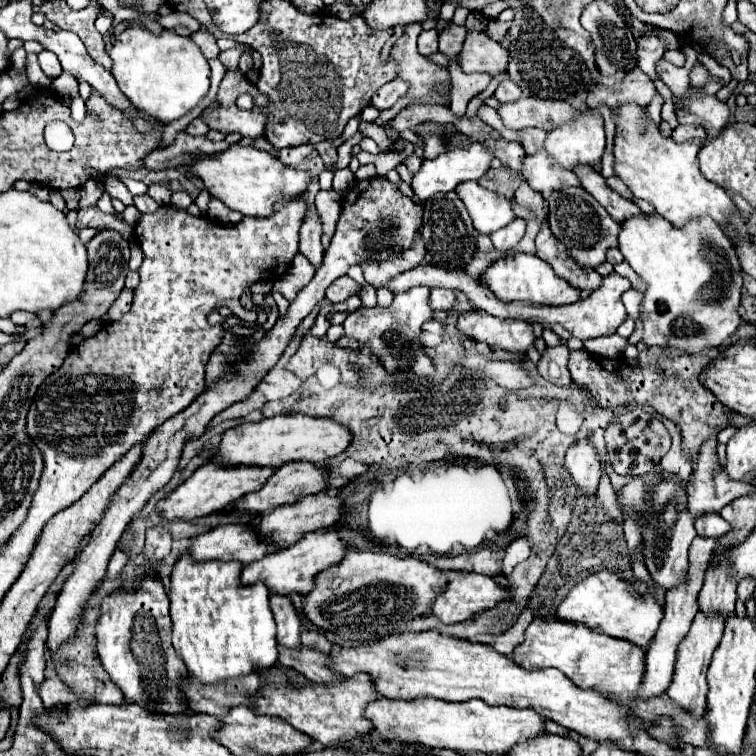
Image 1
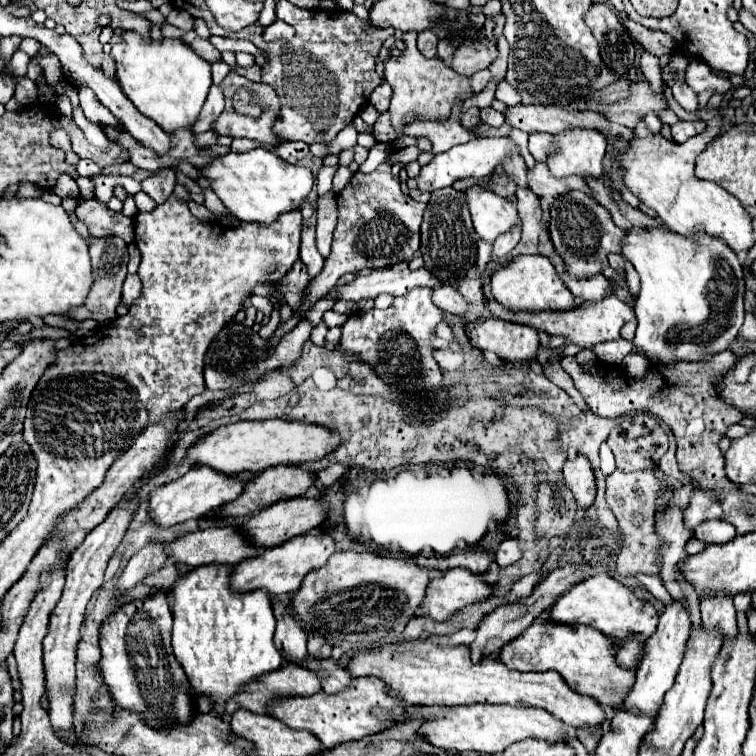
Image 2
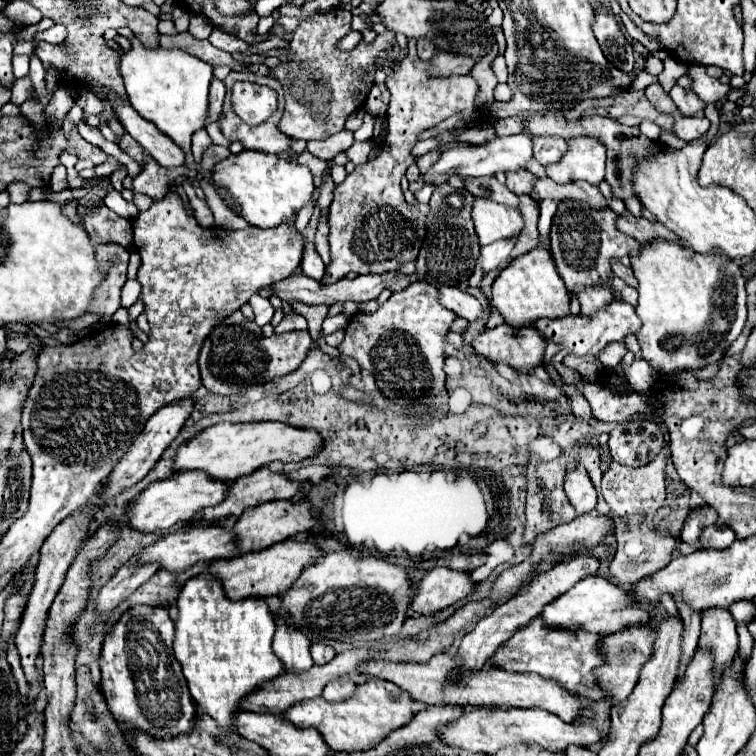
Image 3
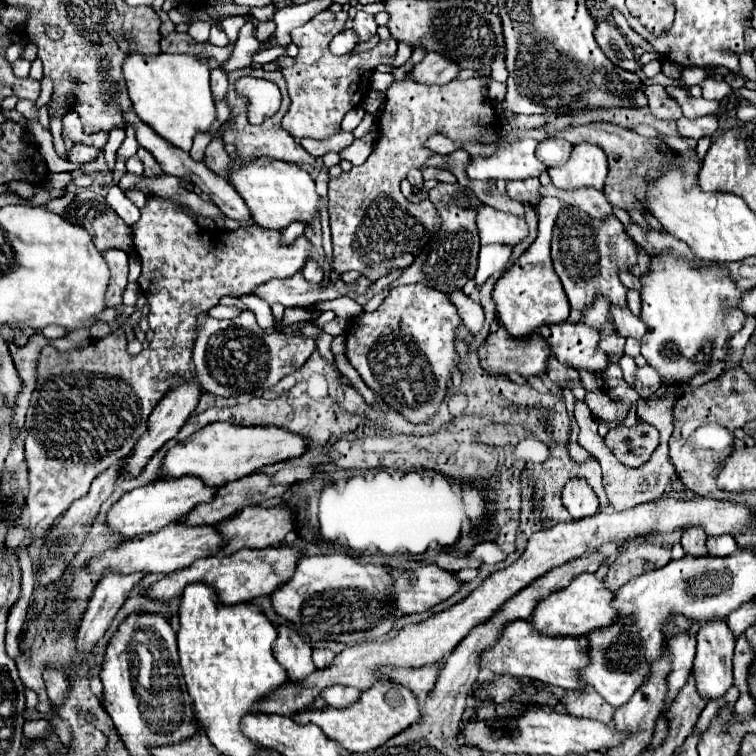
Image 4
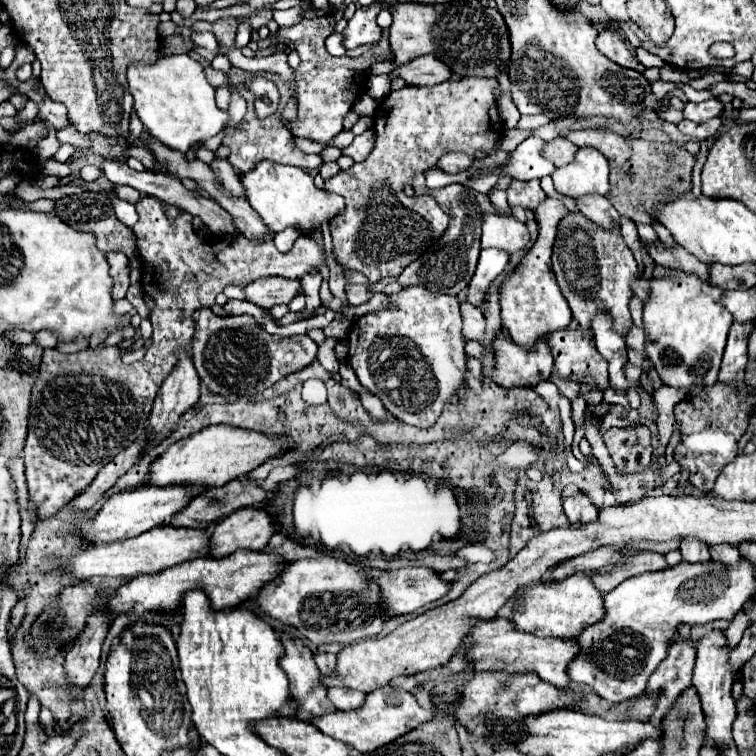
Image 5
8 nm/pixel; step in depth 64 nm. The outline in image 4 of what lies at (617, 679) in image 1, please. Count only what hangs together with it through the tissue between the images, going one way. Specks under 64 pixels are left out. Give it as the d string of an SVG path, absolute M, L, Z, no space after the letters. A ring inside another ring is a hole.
M516 620L508 624L500 634L500 640L490 650L482 652L480 658L480 666L492 670L494 674L530 678L564 690L584 690L584 682L580 682L578 672L590 664L586 636L560 636L560 640L552 640L552 636L540 636L540 632L532 632L532 624L528 624L528 620Z

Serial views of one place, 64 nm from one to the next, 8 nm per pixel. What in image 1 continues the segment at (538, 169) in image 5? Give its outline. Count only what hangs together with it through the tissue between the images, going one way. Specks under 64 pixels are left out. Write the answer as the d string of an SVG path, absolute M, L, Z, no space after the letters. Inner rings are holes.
M472 144L468 150L446 152L446 154L438 156L438 158L434 158L434 160L424 160L422 168L414 174L410 186L412 186L414 194L416 194L416 198L420 200L420 204L424 204L426 200L430 200L438 192L450 192L450 190L454 190L458 182L478 180L490 168L492 158L494 158L494 152L490 148L486 148L484 144Z

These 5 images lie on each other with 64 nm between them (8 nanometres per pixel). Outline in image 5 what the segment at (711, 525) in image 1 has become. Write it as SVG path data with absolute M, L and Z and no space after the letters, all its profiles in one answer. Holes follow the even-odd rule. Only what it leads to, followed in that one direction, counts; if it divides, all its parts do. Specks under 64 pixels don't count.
M714 544L710 546L710 556L714 562L722 562L728 566L736 566L740 560L740 552L732 544Z

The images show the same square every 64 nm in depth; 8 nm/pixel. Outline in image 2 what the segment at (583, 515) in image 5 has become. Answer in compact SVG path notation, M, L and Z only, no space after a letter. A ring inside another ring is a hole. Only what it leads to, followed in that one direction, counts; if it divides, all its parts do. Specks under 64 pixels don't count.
M574 454L564 462L564 480L572 490L580 508L590 508L596 496L596 476L590 460L582 454Z

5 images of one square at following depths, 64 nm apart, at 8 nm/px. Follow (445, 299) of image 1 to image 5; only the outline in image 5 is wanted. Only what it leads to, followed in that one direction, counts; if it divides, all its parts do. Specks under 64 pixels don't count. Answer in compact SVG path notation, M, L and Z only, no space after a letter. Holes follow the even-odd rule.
M466 300L460 302L460 312L462 312L462 320L464 320L464 328L462 328L464 338L480 342L484 338L486 326L484 314L476 306L468 304Z

